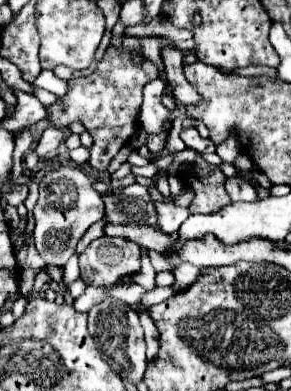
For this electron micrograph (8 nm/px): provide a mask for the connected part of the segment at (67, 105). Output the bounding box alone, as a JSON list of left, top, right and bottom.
[47,36,159,172]

